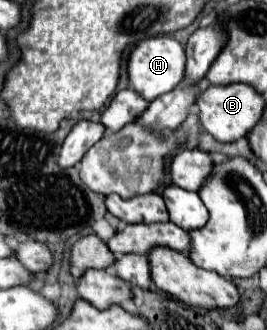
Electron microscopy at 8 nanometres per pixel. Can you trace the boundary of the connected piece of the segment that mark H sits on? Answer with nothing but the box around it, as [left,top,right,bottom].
[126,35,184,101]

